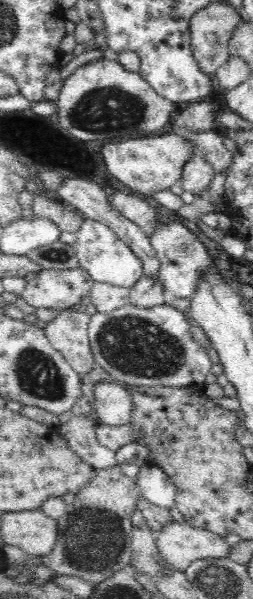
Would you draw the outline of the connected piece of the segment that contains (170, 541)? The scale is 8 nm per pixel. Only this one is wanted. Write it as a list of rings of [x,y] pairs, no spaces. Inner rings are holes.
[[[188,522],[164,524],[156,538],[160,558],[166,566],[172,566],[172,570],[178,572],[186,572],[194,560],[226,558],[230,552],[224,536],[194,528]]]

